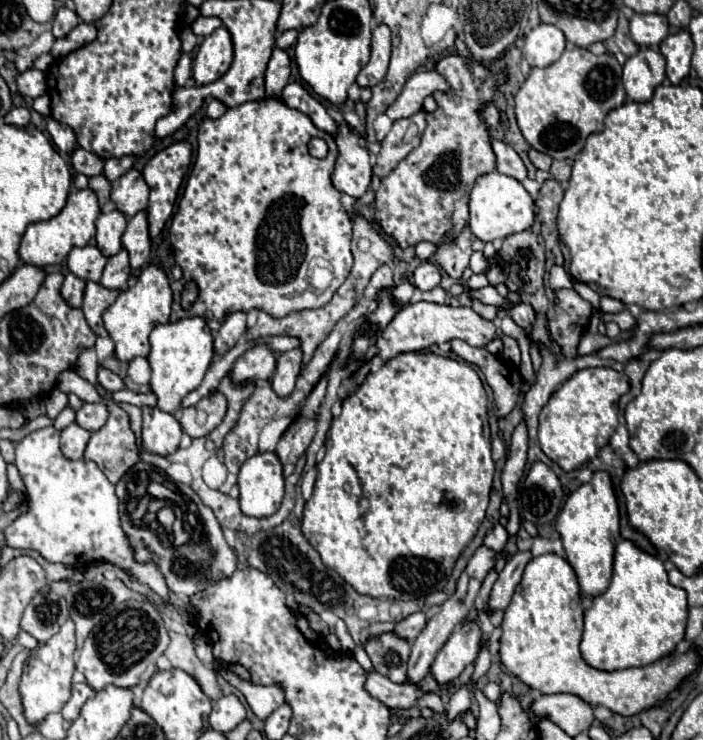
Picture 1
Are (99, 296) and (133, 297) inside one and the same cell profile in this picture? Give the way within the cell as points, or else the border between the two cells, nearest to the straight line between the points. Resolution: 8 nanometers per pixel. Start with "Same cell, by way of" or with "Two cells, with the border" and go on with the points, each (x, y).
Two cells, with the border (109, 336), (108, 331), (104, 326), (103, 315), (104, 312), (116, 301), (116, 298), (118, 298), (121, 291)

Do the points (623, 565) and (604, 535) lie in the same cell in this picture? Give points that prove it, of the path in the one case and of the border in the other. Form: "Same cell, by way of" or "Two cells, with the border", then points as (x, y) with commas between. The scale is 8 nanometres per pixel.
Two cells, with the border (592, 599), (602, 594), (602, 592), (605, 592), (607, 590), (607, 587), (610, 585), (610, 580), (612, 579), (614, 567), (615, 547), (621, 539)

